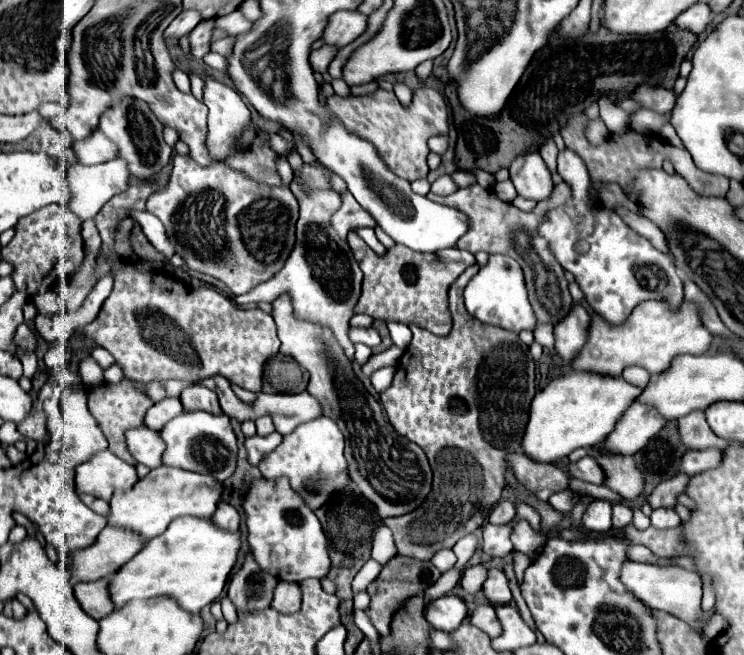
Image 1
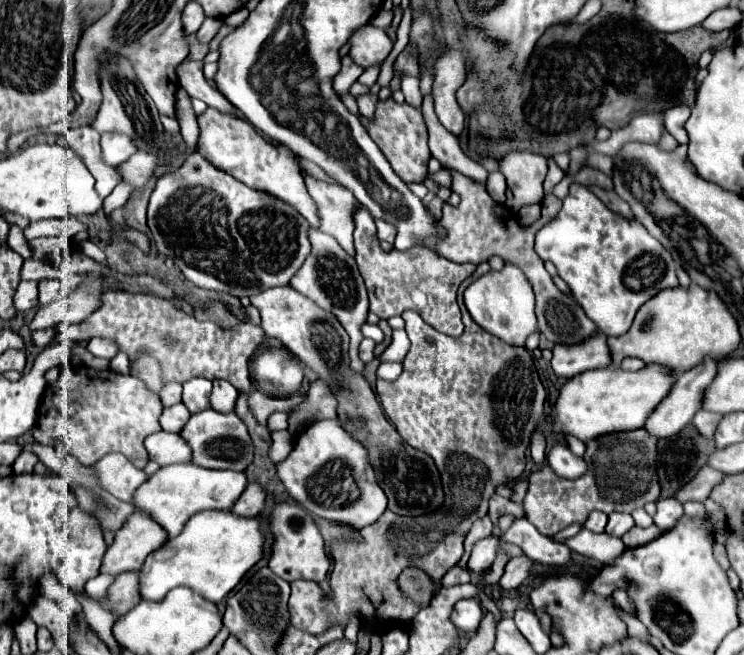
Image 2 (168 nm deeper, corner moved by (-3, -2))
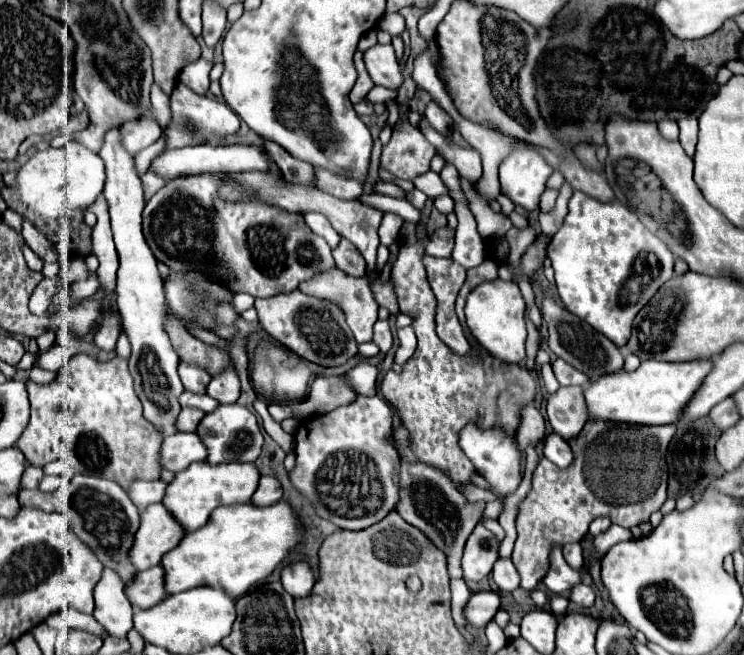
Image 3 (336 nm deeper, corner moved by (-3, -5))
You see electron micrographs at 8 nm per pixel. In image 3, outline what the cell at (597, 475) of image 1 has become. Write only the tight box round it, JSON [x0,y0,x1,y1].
[543,433,573,469]

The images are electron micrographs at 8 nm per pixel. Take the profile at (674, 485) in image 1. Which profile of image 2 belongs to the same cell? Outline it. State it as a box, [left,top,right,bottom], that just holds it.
[675,466,725,504]

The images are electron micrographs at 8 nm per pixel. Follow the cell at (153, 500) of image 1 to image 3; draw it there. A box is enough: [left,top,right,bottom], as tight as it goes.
[163,463,259,533]

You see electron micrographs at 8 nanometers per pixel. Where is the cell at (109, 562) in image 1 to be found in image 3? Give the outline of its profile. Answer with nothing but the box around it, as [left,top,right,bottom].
[129,503,185,571]

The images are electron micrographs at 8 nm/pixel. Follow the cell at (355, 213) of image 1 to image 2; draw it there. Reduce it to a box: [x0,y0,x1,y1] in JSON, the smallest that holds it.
[301,168,355,256]

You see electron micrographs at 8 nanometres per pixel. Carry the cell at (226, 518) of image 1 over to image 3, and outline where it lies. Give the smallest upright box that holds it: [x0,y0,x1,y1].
[251,477,281,507]

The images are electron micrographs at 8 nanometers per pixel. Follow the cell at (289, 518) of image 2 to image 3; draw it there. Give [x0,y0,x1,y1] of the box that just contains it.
[281,559,315,597]

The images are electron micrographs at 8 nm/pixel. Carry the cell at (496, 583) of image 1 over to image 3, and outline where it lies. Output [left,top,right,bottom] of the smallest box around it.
[513,421,675,591]

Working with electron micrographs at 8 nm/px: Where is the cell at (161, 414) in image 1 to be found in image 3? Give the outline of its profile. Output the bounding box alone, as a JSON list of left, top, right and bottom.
[175,409,203,431]

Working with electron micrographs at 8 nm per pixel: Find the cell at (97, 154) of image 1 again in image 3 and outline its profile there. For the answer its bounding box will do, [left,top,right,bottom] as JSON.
[119,113,161,155]

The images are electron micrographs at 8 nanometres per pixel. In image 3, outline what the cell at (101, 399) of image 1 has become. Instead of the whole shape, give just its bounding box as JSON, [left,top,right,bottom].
[17,355,163,489]

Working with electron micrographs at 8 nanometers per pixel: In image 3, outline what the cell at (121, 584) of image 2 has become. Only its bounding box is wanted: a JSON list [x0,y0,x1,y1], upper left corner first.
[125,565,165,609]

